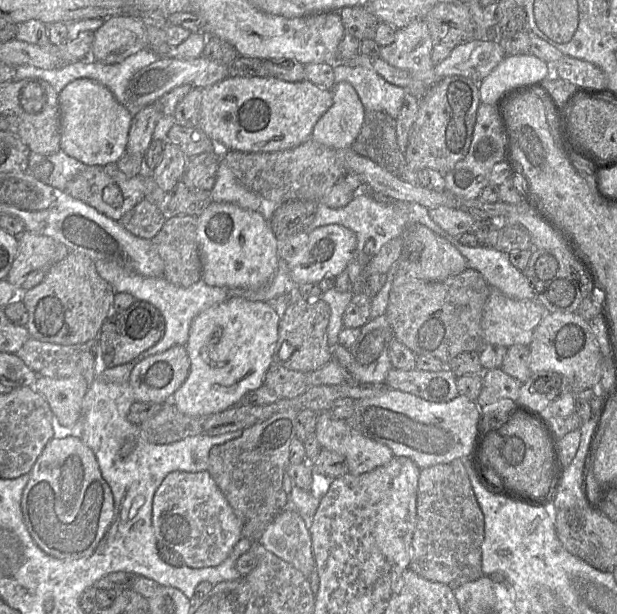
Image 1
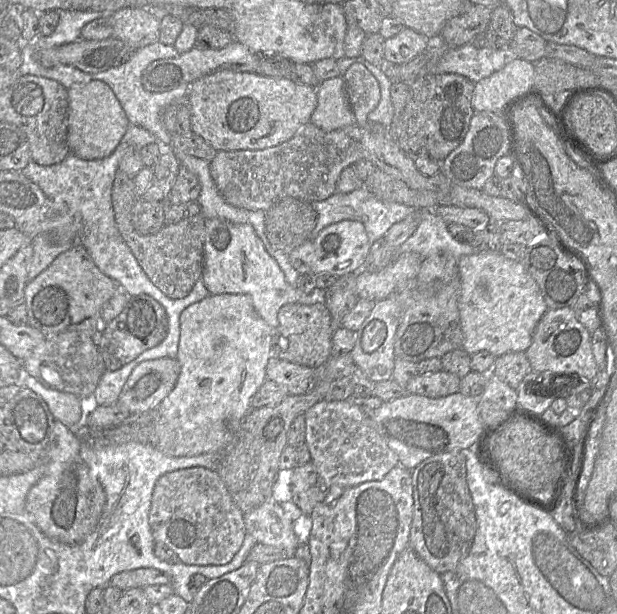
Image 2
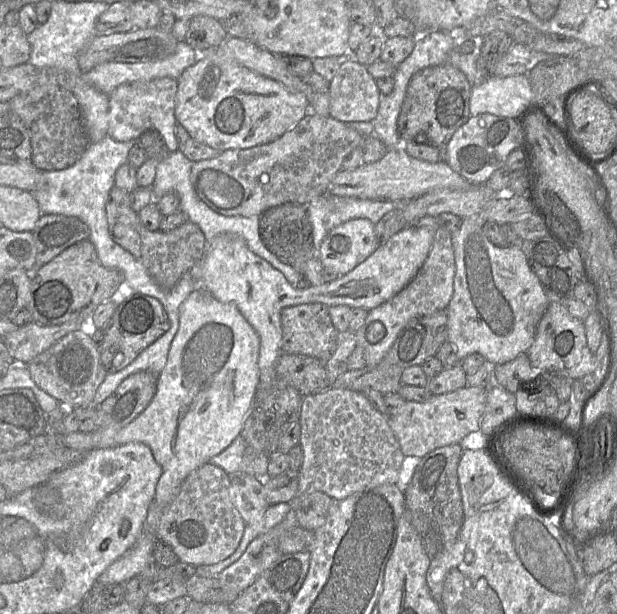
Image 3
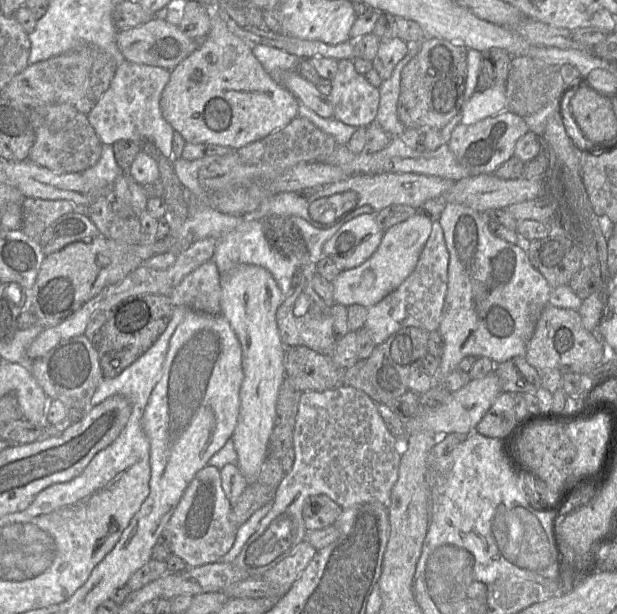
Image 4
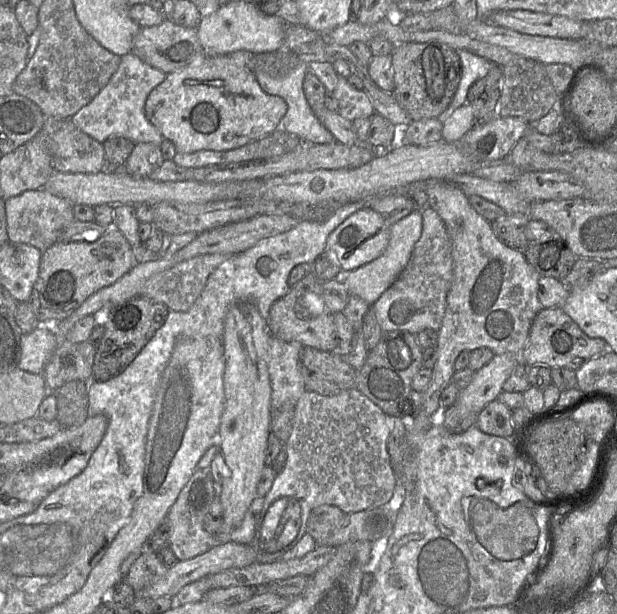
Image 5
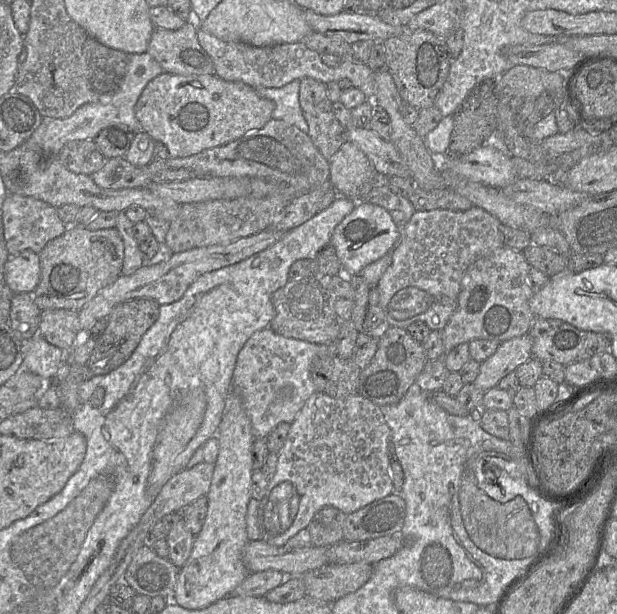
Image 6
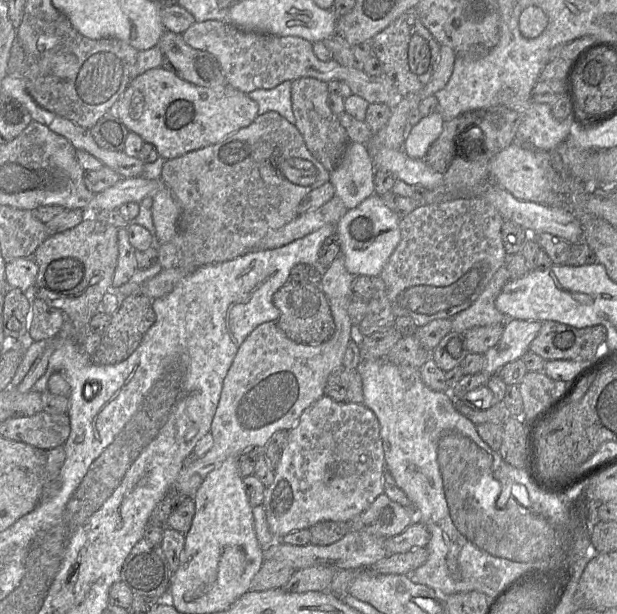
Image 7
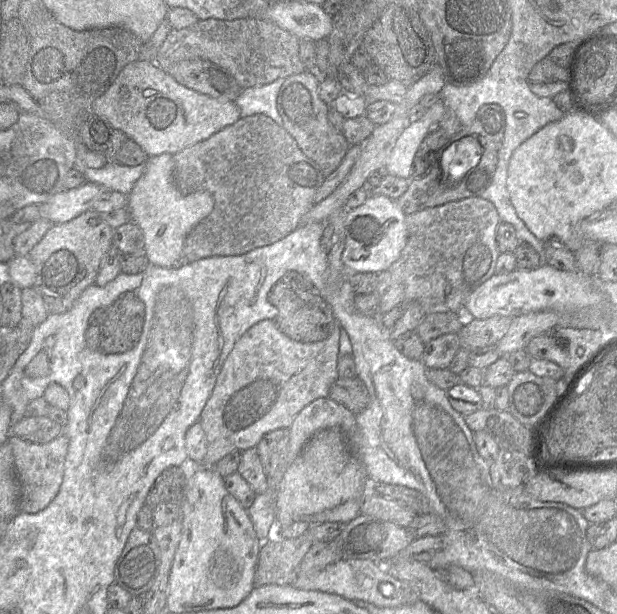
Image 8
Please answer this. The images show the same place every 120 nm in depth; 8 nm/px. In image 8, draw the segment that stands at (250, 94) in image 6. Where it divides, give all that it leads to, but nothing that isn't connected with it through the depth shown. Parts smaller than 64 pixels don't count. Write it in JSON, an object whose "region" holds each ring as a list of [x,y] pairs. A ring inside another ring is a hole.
{"region":[[[140,59],[127,64],[108,90],[94,101],[65,92],[52,92],[36,101],[47,120],[65,133],[75,130],[77,115],[94,114],[107,119],[115,129],[137,143],[148,157],[163,153],[174,155],[206,140],[241,117],[234,101],[219,101],[188,89],[155,62]]]}

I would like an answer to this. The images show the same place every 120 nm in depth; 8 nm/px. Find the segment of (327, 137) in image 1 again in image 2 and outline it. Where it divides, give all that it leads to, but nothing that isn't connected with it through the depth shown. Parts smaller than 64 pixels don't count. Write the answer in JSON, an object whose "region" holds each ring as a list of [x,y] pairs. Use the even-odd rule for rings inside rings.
{"region":[[[342,77],[320,82],[317,87],[317,106],[310,122],[324,131],[332,131],[355,124]]]}

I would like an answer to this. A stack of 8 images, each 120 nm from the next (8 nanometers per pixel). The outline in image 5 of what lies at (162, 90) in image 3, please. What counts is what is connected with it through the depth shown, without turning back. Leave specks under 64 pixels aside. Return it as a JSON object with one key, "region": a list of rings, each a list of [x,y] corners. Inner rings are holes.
{"region":[[[133,53],[121,57],[116,72],[104,88],[71,118],[71,122],[82,132],[99,143],[110,137],[123,137],[134,144],[152,143],[160,146],[163,136],[146,118],[144,106],[150,92],[166,77],[159,69],[141,61]]]}

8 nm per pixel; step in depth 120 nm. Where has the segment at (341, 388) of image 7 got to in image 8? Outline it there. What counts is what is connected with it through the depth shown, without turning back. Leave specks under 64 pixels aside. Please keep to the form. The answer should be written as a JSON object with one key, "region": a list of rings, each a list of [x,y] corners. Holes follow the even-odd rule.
{"region":[[[357,377],[337,378],[330,387],[328,398],[344,406],[355,415],[369,404],[369,394],[364,383]]]}

